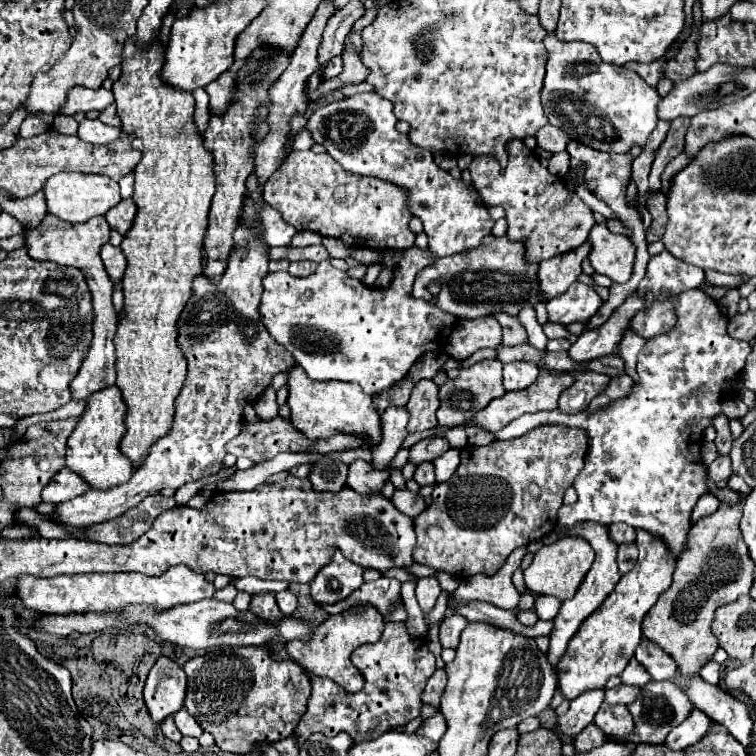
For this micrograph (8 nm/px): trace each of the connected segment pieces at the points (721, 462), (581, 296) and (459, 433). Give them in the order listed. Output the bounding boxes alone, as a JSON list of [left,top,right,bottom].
[[709,456,731,482],[545,282,603,326],[445,424,467,448]]

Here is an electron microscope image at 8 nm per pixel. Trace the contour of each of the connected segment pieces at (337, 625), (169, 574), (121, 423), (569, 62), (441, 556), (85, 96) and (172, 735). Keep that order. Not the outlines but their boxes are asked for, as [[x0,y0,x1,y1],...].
[[285,608,385,692],[17,566,215,614],[67,386,133,490],[541,32,659,154],[413,426,587,576],[61,88,113,116],[161,716,181,742]]

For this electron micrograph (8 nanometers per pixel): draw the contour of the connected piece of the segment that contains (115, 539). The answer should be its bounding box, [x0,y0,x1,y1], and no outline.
[85,494,175,544]

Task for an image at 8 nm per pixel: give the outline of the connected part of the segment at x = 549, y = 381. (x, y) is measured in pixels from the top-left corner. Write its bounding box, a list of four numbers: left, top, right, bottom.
[471,374,573,432]

